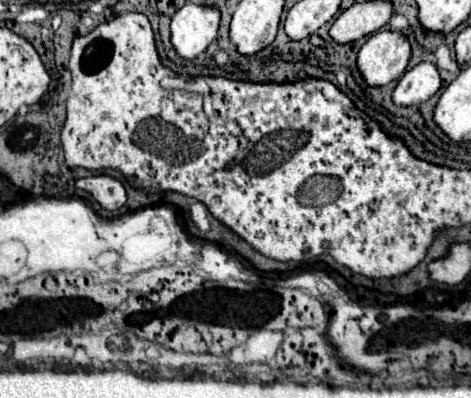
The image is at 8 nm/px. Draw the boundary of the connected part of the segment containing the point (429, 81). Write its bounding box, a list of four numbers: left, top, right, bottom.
[392,62,440,106]

